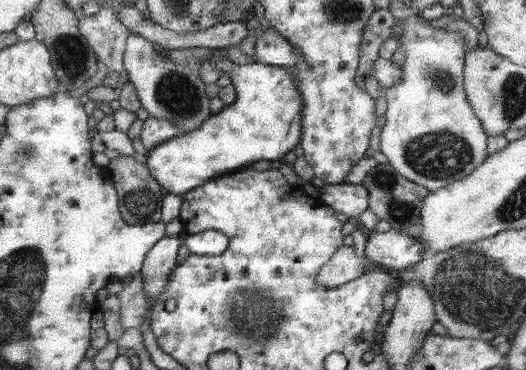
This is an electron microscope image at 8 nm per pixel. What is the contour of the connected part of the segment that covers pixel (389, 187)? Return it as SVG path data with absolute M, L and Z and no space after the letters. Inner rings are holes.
M388 163L378 164L366 172L361 183L367 189L368 209L380 219L384 219L390 228L402 234L412 233L418 228L417 219L422 205L422 198L429 194L429 191L422 186L416 185L401 175L398 175Z

